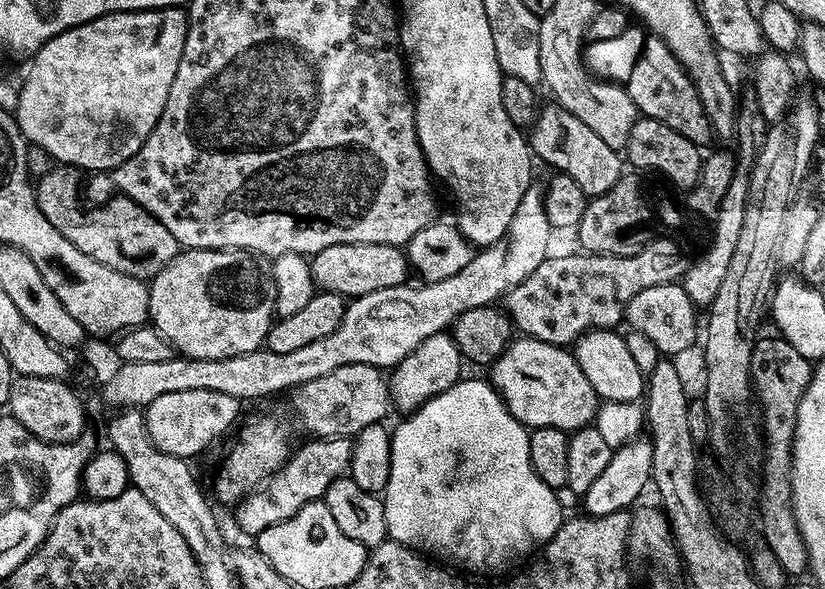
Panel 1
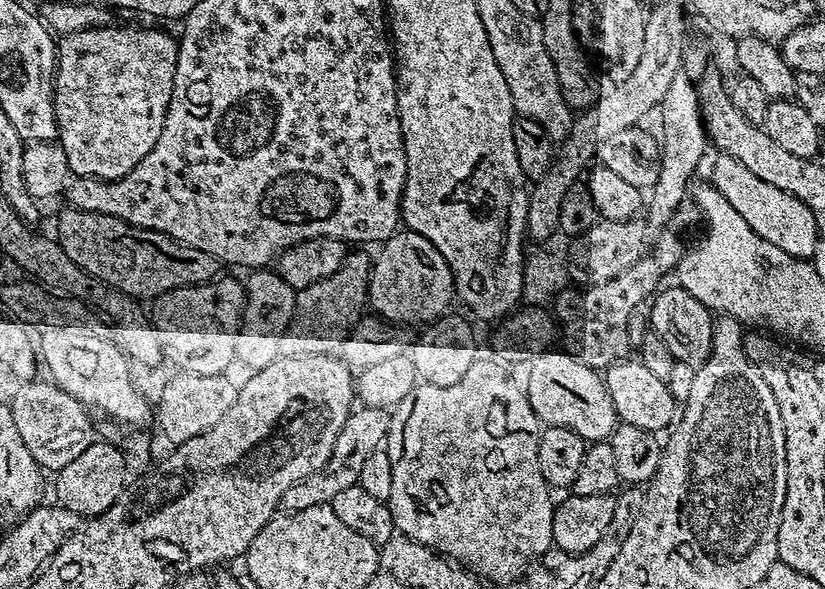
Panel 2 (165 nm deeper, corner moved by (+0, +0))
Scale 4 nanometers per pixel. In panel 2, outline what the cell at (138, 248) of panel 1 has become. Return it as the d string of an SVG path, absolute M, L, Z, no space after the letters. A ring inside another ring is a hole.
M65 207L65 212L56 220L55 239L60 241L62 250L83 272L89 277L105 280L113 284L117 293L141 298L140 296L152 296L159 298L166 292L172 292L175 288L186 288L190 284L206 284L210 280L217 279L218 262L206 250L198 250L194 246L186 246L181 240L170 238L158 230L139 228L133 224L127 224L125 220L119 220L114 216L107 216L101 212L83 212L80 208Z

